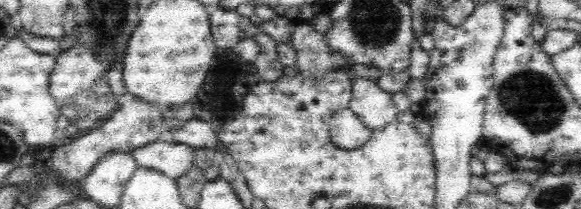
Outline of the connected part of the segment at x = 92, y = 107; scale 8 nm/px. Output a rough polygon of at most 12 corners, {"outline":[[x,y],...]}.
{"outline":[[59,50],[49,93],[68,123],[95,129],[119,107],[103,64]]}

